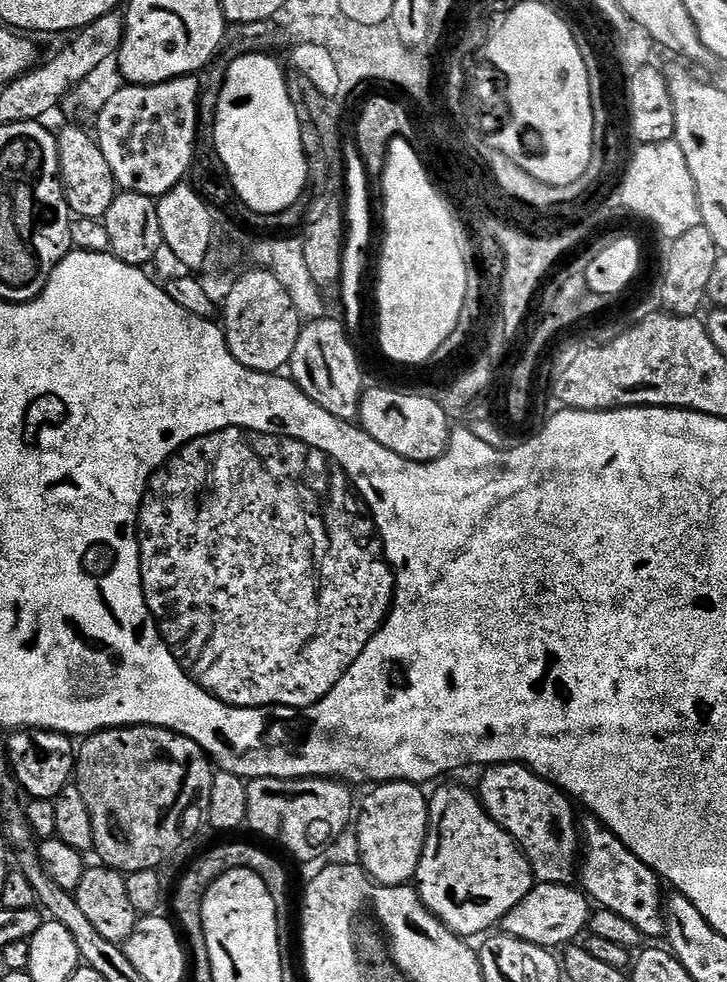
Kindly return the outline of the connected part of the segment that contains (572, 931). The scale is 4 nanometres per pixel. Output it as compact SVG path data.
M536 884L530 894L526 894L526 898L522 898L522 902L518 902L518 906L514 906L514 910L504 916L503 935L530 942L539 948L563 949L585 935L590 915L588 904L589 897L572 884Z

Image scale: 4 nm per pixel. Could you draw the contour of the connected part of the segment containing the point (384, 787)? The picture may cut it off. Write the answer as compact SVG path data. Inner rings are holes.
M389 780L375 785L376 788L364 800L364 805L359 805L358 819L354 824L354 831L360 847L359 863L365 872L377 880L379 884L386 886L398 886L408 884L413 879L420 865L422 850L428 833L428 806L429 797L424 796L425 789L418 784L412 784L409 780Z

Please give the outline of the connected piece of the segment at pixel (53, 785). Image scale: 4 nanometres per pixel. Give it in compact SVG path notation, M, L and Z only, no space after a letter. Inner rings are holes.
M21 728L9 731L7 736L8 762L12 766L12 775L31 799L55 801L62 789L73 783L78 751L73 737L46 728Z

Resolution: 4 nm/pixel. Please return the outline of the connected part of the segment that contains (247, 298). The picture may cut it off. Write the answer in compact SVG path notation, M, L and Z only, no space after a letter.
M270 270L243 273L234 290L230 291L222 305L222 327L230 354L255 372L279 373L292 362L294 345L302 327L298 310L278 278Z

